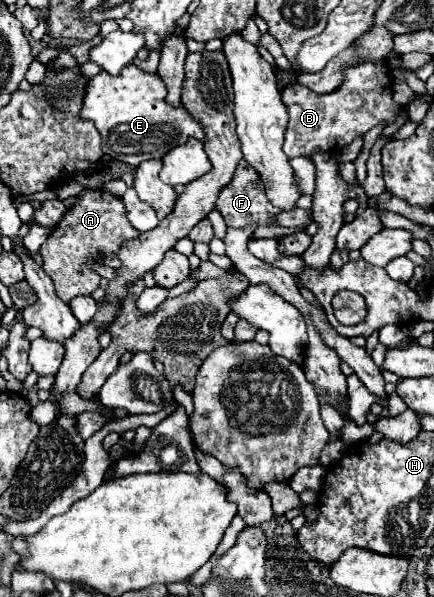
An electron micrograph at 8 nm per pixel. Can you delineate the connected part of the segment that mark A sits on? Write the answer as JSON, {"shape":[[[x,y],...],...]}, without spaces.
{"shape":[[[83,190],[81,198],[65,212],[61,222],[51,230],[49,238],[41,246],[43,268],[55,284],[55,292],[63,302],[71,302],[75,296],[91,296],[99,288],[101,276],[89,266],[89,262],[101,264],[103,256],[117,258],[121,242],[135,240],[139,230],[127,220],[127,208],[121,198],[105,190]]]}

